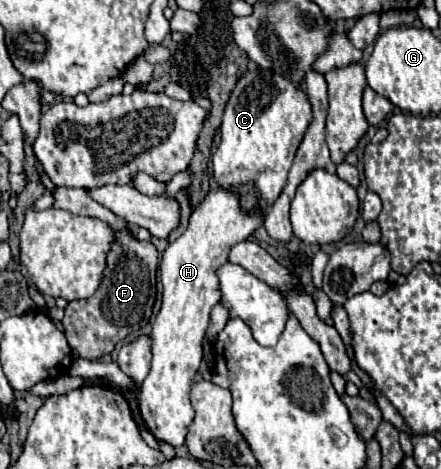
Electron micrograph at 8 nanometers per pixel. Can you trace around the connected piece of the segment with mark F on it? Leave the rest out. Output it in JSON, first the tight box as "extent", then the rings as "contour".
{"extent":[52,187,158,359],"contour":[[[58,187],[52,191],[52,195],[56,197],[54,207],[68,209],[76,215],[98,217],[106,221],[114,231],[114,241],[106,255],[106,269],[98,291],[88,299],[70,301],[64,309],[62,319],[64,335],[72,347],[72,355],[80,359],[100,359],[104,355],[110,355],[118,341],[134,335],[148,323],[156,299],[158,249],[152,241],[138,241],[134,235],[130,235],[126,221],[114,215],[110,209],[96,203],[94,199],[90,199],[84,189]]]}

